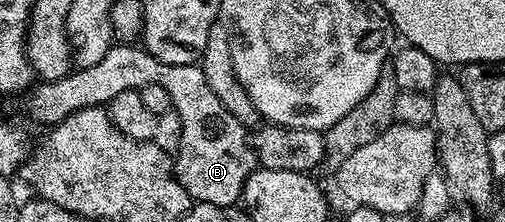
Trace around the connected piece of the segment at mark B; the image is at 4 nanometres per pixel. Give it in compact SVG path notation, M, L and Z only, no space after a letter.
M115 44L99 60L99 64L82 66L72 72L64 74L59 80L54 82L41 82L24 95L25 110L29 113L29 118L33 122L43 122L47 128L52 128L67 116L71 116L75 111L82 110L88 106L104 107L110 98L119 96L119 92L127 89L125 74L137 74L136 85L138 87L147 84L159 84L159 88L164 88L167 96L171 96L173 109L179 112L179 120L183 120L183 140L179 140L179 148L175 155L175 173L179 184L194 203L206 202L216 206L237 206L241 202L241 193L245 187L245 182L253 175L253 171L258 169L257 154L253 150L250 131L227 108L223 108L223 103L217 99L215 92L211 92L211 87L207 85L207 78L203 76L200 65L197 64L163 64L163 60L155 60L151 52L147 52L141 44Z

